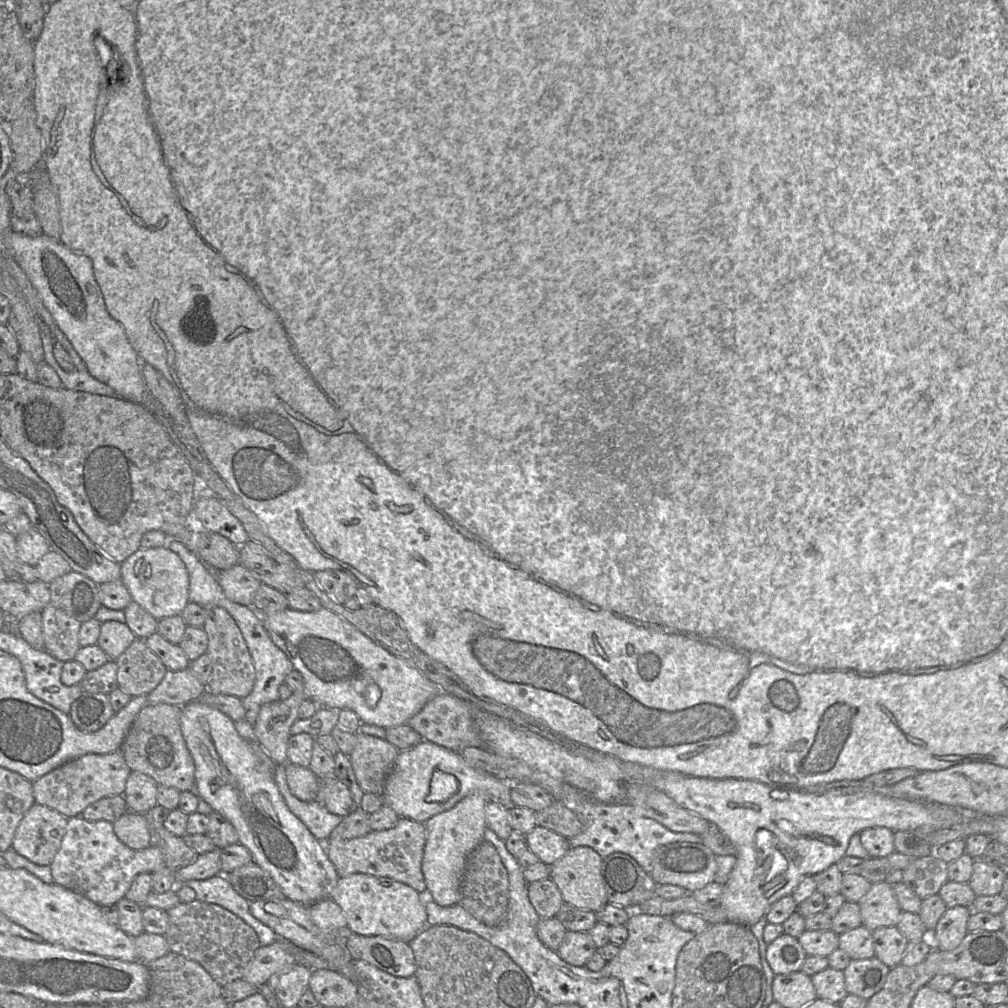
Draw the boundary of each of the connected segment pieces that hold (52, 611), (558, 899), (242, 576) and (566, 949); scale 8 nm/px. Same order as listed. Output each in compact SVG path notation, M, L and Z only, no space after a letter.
M52 604L41 611L41 619L43 651L62 662L73 660L81 647L78 640L81 623Z
M550 878L528 884L527 890L529 901L540 919L554 918L564 903L560 891Z
M240 564L216 573L216 580L225 596L232 602L252 607L261 582Z
M566 931L565 936L556 950L558 956L566 963L582 967L597 951L587 932Z

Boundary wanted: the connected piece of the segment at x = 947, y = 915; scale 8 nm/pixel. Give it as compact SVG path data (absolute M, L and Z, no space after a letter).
M966 906L947 908L930 933L932 949L952 950L959 945L968 933L967 922L972 909Z

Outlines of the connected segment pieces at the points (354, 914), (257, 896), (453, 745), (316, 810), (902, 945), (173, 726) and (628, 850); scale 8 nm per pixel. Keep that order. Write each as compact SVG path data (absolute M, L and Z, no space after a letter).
M362 873L340 877L331 899L342 909L354 934L385 936L409 943L428 926L425 899L415 889L388 877Z
M254 862L224 875L234 890L249 902L286 898L271 875Z
M439 692L407 724L417 731L424 740L452 751L462 751L466 747L484 748L481 736L473 721L470 704L449 693Z
M277 764L274 779L290 811L306 825L316 839L326 842L343 818L329 812L322 803L306 802L294 796L287 783L285 764Z
M896 926L880 927L872 931L874 956L889 968L901 964L908 940Z
M165 703L145 704L118 750L131 771L151 777L158 785L186 791L194 787L195 766L181 732L181 707Z
M557 800L574 811L583 825L580 834L567 839L569 847L588 846L594 849L601 858L620 852L632 857L644 871L650 874L654 851L662 845L673 842L700 843L698 834L673 832L659 822L643 816L629 803L602 804L591 801Z

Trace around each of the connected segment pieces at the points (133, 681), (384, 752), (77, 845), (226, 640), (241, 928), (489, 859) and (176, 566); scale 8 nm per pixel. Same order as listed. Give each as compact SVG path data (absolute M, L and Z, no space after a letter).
M136 638L115 661L118 688L131 697L147 696L168 671L161 659L147 647L145 640L140 638Z
M356 733L356 744L349 755L356 780L364 793L382 796L385 781L400 750L375 736Z
M74 816L68 818L60 848L49 867L54 883L103 907L116 904L122 899L136 876L156 872L164 866L162 852L155 843L145 849L134 850L117 838L111 822L89 821Z
M204 607L204 609L203 629L208 636L206 654L213 663L213 671L206 683L206 691L242 699L250 694L256 678L255 667L246 642L235 620L225 609L220 607Z
M194 900L188 903L180 902L167 911L169 917L165 938L171 952L197 962L220 986L241 979L245 967L252 959L260 942L255 931L241 918L227 909L213 903Z
M482 841L467 858L461 882L459 904L479 922L490 926L500 925L507 914L509 878L496 848Z
M167 547L140 548L121 564L121 580L132 601L157 620L181 615L189 603L188 571L181 558Z

